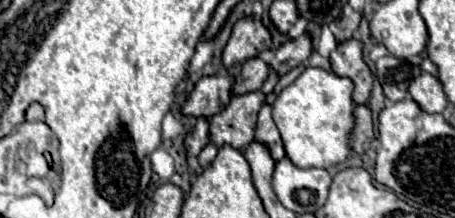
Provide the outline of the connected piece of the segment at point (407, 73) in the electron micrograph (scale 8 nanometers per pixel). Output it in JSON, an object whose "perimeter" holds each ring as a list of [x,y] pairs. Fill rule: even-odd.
{"perimeter":[[[384,56],[376,62],[376,76],[388,100],[408,98],[408,84],[414,80],[414,64],[396,56]]]}

